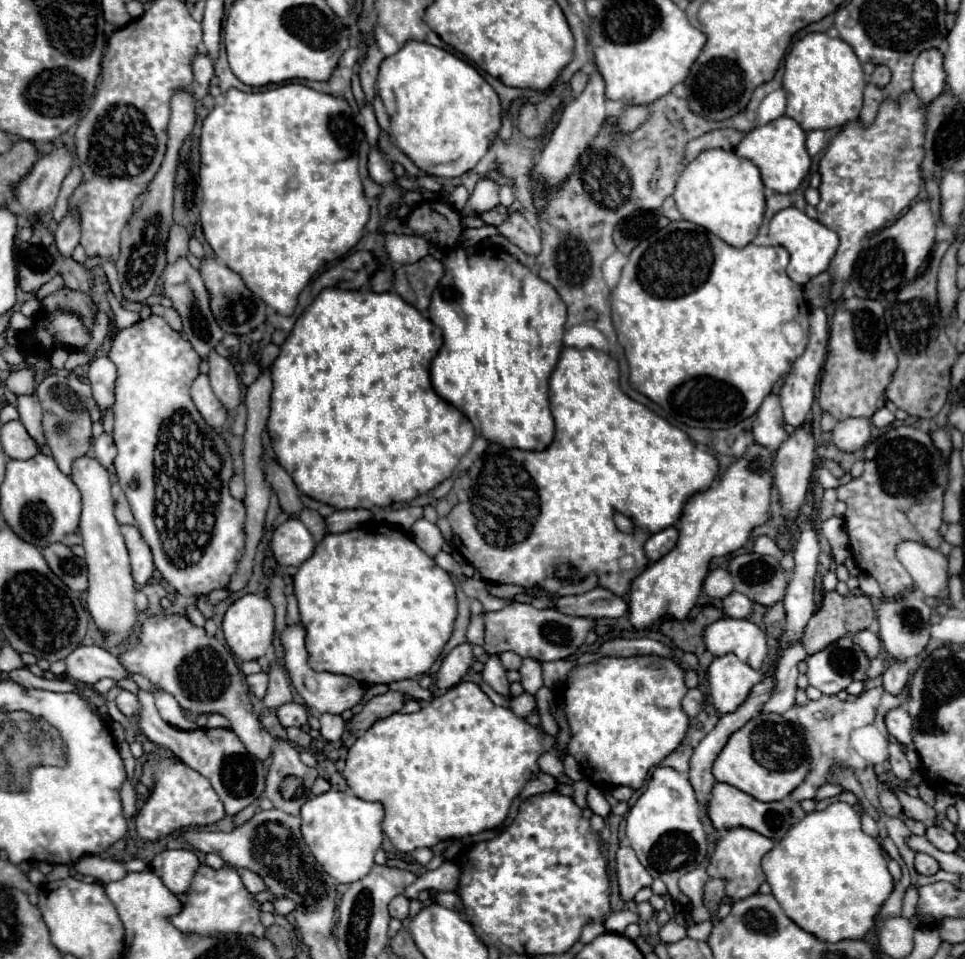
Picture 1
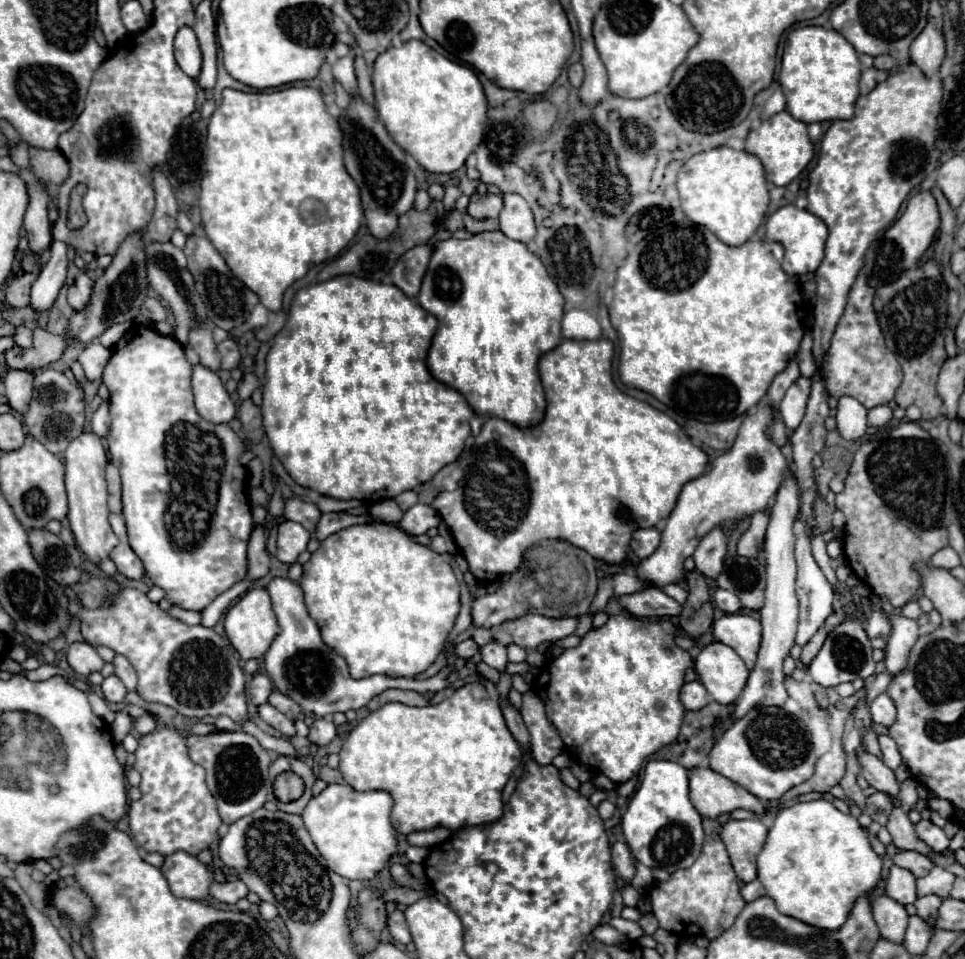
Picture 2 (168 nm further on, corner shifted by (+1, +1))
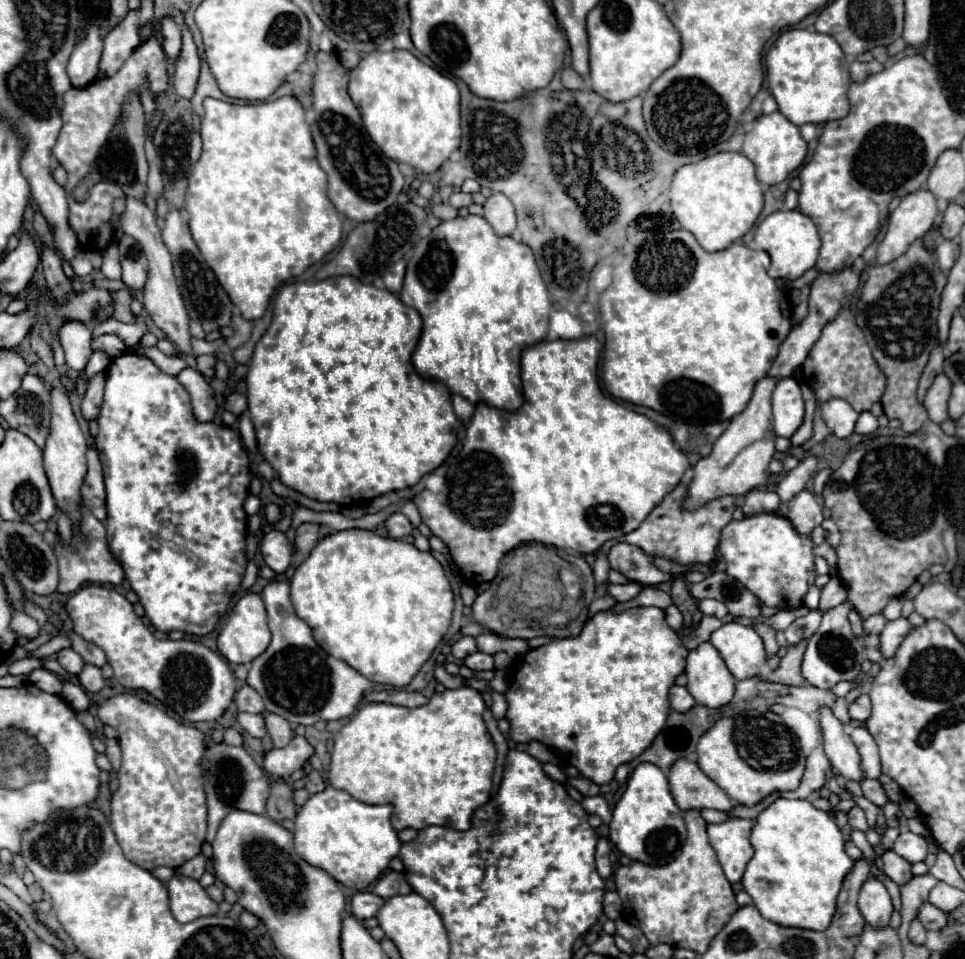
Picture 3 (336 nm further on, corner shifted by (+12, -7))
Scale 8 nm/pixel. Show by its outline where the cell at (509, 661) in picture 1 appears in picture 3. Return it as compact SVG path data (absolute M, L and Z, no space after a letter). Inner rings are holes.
M475 652L465 658L465 666L471 670L493 670L493 656L485 652Z

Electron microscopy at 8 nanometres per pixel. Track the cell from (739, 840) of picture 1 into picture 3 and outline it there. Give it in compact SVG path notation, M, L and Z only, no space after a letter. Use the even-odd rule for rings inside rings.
M731 818L721 824L709 824L709 842L717 852L725 878L731 884L741 882L747 862L753 858L753 846L749 842L753 822L745 818Z

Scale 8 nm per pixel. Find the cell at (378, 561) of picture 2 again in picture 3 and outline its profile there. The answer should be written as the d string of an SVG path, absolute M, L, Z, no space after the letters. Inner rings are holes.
M357 528L343 530L343 532L333 532L333 534L329 534L329 536L325 536L317 542L317 546L311 550L307 560L297 566L297 570L291 578L291 602L293 602L293 608L295 608L297 616L311 626L315 642L327 654L331 654L337 660L347 662L353 670L357 670L359 674L363 674L371 682L389 684L389 686L397 686L397 688L407 686L415 678L415 674L421 670L421 666L429 660L431 652L443 640L443 636L449 628L449 622L451 622L451 612L453 612L453 592L451 592L451 586L449 586L449 580L445 576L443 566L433 558L431 552L419 552L413 544L393 540L393 538L383 538L383 536L379 536L371 530L357 530Z

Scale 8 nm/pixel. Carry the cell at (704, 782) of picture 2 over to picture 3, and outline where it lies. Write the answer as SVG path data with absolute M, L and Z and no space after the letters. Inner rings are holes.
M677 760L669 768L669 784L673 800L681 810L721 810L729 812L735 802L691 760Z

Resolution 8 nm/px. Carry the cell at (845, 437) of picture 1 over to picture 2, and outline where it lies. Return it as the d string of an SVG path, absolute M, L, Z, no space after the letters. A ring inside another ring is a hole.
M852 396L838 398L836 406L836 422L838 432L846 440L858 440L866 432L866 414L868 410Z

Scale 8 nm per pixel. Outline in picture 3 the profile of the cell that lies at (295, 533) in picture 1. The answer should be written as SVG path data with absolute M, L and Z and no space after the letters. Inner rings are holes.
M271 530L265 534L265 538L261 540L261 554L265 564L277 574L285 572L291 564L291 546L285 534L279 530Z

